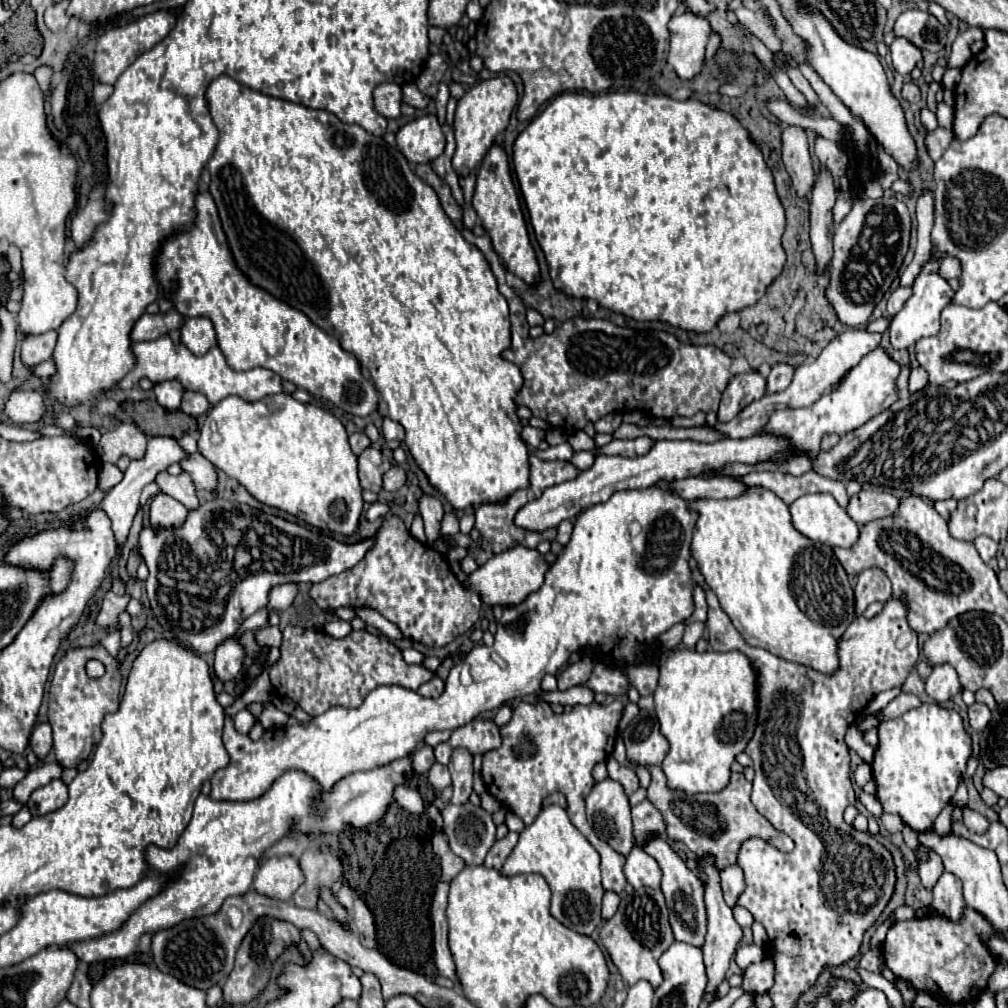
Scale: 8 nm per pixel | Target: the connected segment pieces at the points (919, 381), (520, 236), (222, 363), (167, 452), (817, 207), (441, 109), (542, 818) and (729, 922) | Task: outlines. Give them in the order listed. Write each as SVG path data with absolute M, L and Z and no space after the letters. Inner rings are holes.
M914 366L912 370L910 370L910 392L918 392L918 390L922 390L924 386L928 384L928 374L926 374L926 370L922 370L922 366Z
M492 146L490 152L486 154L482 166L478 168L478 180L476 180L476 190L474 190L474 210L478 218L482 220L482 226L486 234L490 236L492 248L498 254L500 262L504 264L506 270L510 270L516 278L524 280L526 284L538 282L540 268L536 264L536 254L530 246L524 214L520 208L520 200L516 194L516 188L512 184L510 168L508 168L508 158L502 146Z
M166 334L166 336L160 336L158 340L136 342L132 346L132 352L138 358L138 364L132 372L128 372L124 376L124 380L118 384L118 388L132 388L142 378L148 378L154 384L166 382L166 380L178 380L184 390L194 390L194 392L204 394L212 406L218 404L226 396L240 396L246 402L258 402L264 396L278 394L284 390L280 376L272 370L266 370L266 368L252 368L246 372L232 370L226 364L226 358L218 346L212 346L204 356L194 356L182 342L174 344L172 338Z
M154 436L154 438L148 438L148 450L146 450L146 456L142 460L132 460L128 470L124 472L124 480L114 486L102 500L100 508L110 516L112 520L112 530L116 534L116 540L118 544L124 544L126 536L128 536L128 530L132 526L132 520L138 512L138 506L140 506L140 492L146 484L150 484L158 472L166 470L170 464L174 462L180 462L182 458L186 456L186 452L180 448L180 444L174 440L174 438L162 438L162 436Z
M828 170L816 174L816 184L810 196L810 240L816 258L816 274L822 276L830 266L832 250L832 206L834 206L834 184Z
M440 84L440 90L438 90L436 98L434 98L434 102L436 102L436 110L438 110L438 120L440 120L440 124L444 124L444 122L446 122L446 102L448 102L448 98L450 98L448 86L446 86L446 84Z
M546 806L534 824L526 826L518 844L504 862L500 874L542 874L552 890L550 914L566 928L590 936L600 924L600 902L604 888L600 884L600 856L592 844L574 828L562 806Z
M704 858L700 862L704 866L704 872L708 876L706 880L706 910L708 910L708 934L706 934L706 944L702 946L702 954L704 954L704 966L706 966L706 976L708 976L708 984L706 984L706 994L716 996L718 984L724 980L730 960L734 958L734 952L738 948L738 942L742 940L742 928L738 926L738 922L732 916L732 908L726 906L724 898L722 898L722 890L720 890L720 874L718 870L712 866L712 858Z

